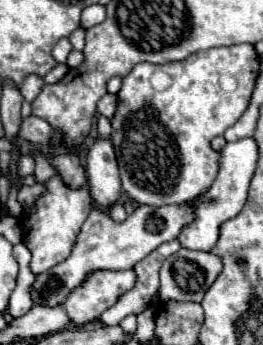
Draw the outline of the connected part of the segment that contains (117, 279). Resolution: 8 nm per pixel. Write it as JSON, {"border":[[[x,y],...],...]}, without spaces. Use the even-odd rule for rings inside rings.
{"border":[[[93,271],[87,279],[67,295],[65,309],[75,325],[95,321],[105,309],[135,287],[135,271]]]}

